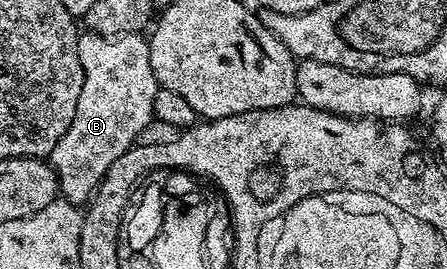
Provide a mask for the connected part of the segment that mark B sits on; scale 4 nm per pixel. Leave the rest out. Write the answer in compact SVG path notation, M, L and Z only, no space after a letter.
M140 33L115 37L81 34L78 61L82 61L84 74L82 97L78 97L70 129L54 145L50 166L57 177L59 194L69 203L84 205L91 200L106 169L134 146L138 133L152 122L158 84L154 69L150 69L148 39Z

